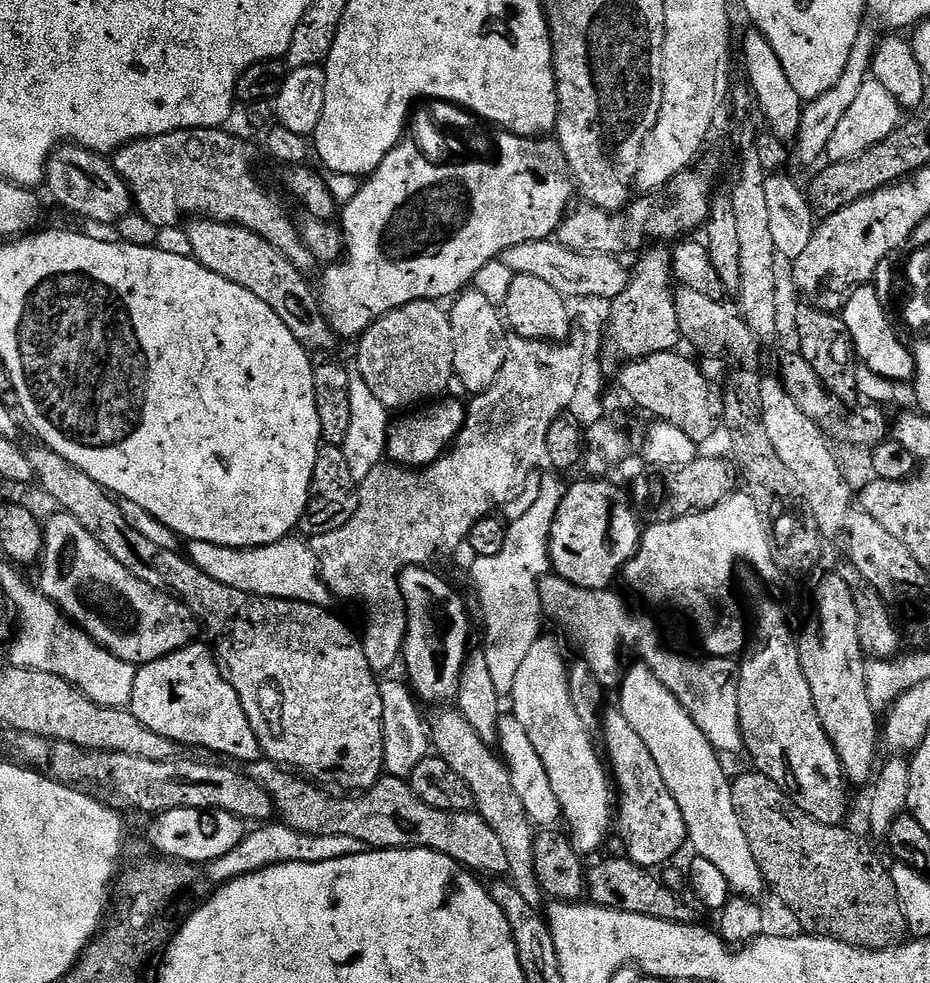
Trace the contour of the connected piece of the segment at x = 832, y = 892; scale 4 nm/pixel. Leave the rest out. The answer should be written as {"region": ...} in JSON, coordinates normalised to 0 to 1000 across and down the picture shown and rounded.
{"region":[[[805,783],[801,789],[790,790],[787,793],[787,818],[796,828],[798,844],[802,848],[802,857],[806,859],[806,865],[815,877],[815,881],[822,890],[822,898],[854,931],[860,935],[860,940],[866,949],[888,952],[891,956],[904,956],[908,960],[917,960],[919,964],[937,964],[939,966],[949,966],[952,964],[962,964],[977,951],[978,945],[972,927],[966,914],[966,905],[960,888],[955,888],[955,883],[938,868],[938,863],[925,850],[919,850],[916,846],[911,846],[911,841],[898,838],[881,838],[878,834],[872,834],[859,820],[852,817],[851,810],[843,803],[838,802],[827,789],[820,785]]]}

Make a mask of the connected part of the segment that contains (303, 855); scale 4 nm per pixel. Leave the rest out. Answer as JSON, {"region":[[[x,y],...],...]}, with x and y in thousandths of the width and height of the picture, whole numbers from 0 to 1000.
{"region":[[[296,836],[267,849],[247,867],[242,866],[231,872],[222,883],[222,891],[232,896],[232,899],[244,898],[248,894],[262,891],[265,888],[280,886],[291,879],[308,876],[327,876],[338,879],[346,876],[357,876],[359,873],[380,871],[392,866],[390,855],[372,852],[371,850],[333,850],[327,846],[318,846],[311,840]]]}

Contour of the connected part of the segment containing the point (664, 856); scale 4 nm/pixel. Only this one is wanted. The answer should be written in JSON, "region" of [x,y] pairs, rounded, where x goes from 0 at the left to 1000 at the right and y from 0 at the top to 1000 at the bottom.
{"region":[[[666,722],[648,725],[648,745],[648,768],[652,770],[657,792],[667,793],[671,789],[671,781],[675,784],[671,789],[671,807],[667,810],[667,822],[671,825],[667,850],[671,854],[672,865],[675,866],[672,867],[674,874],[680,875],[687,883],[705,885],[709,879],[716,878],[731,862],[737,862],[740,841],[733,832],[733,824],[729,816],[725,816],[725,808],[720,808],[716,796],[712,796],[708,775],[703,775],[699,763],[695,763],[695,755],[686,751],[682,739],[673,734],[673,730]]]}

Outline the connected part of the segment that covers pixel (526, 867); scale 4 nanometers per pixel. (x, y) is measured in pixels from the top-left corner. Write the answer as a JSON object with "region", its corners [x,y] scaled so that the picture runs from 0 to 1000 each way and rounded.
{"region":[[[492,722],[475,724],[465,737],[462,734],[462,755],[471,770],[478,773],[494,795],[502,801],[508,809],[511,825],[535,852],[545,875],[547,899],[557,905],[566,919],[580,925],[584,921],[585,903],[575,887],[573,875],[576,846],[560,813],[553,808],[549,789],[542,775],[534,768],[529,769],[528,760],[517,754]]]}

